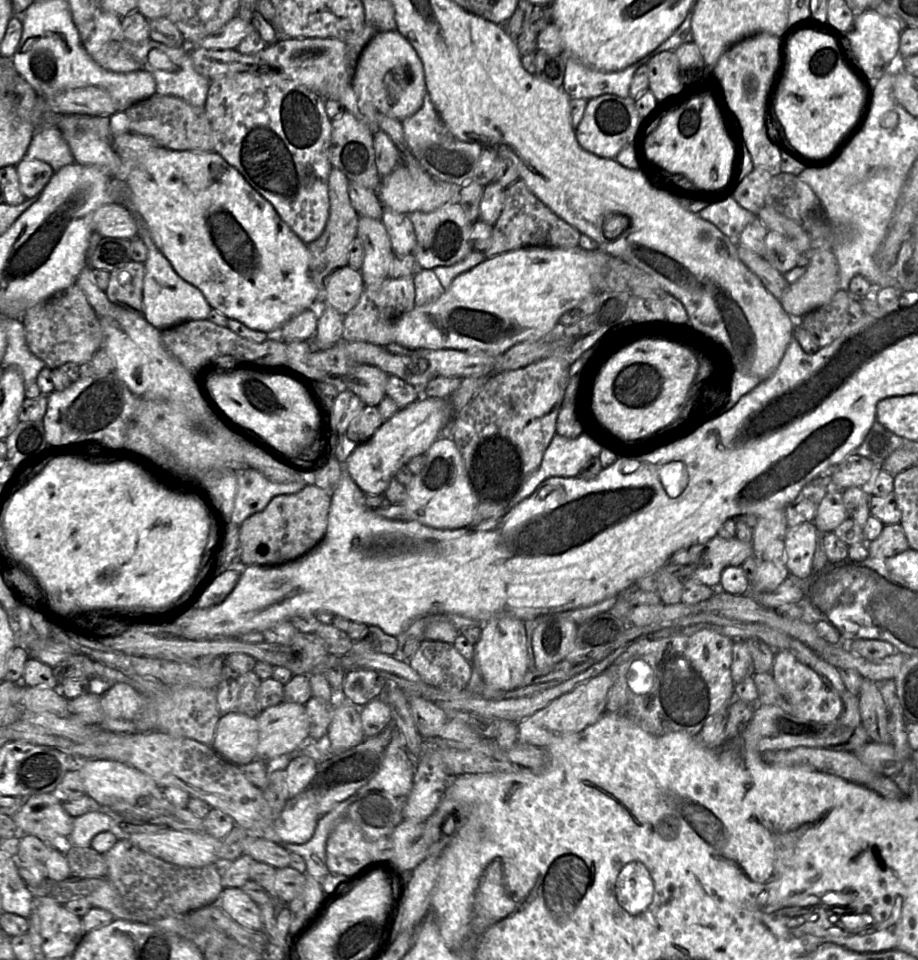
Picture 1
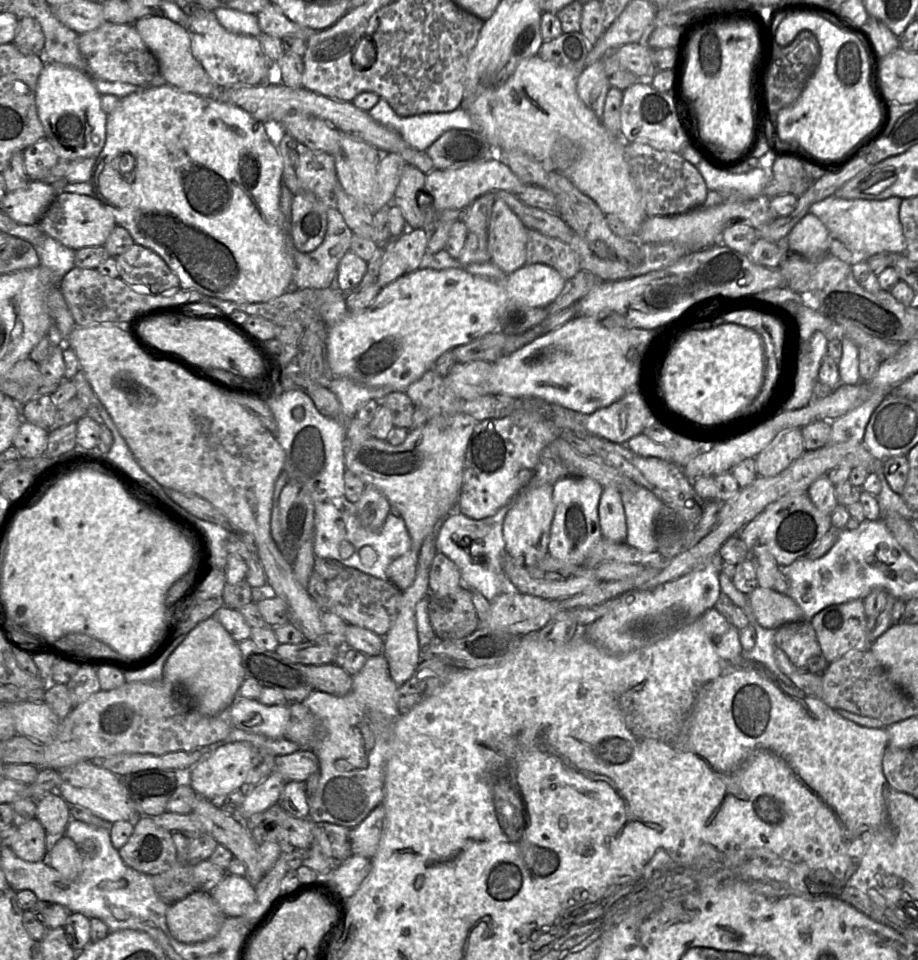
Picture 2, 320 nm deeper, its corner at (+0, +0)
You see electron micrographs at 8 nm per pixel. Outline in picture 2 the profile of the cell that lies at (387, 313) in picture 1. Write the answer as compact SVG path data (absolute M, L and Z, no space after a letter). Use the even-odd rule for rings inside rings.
M424 229L408 230L388 243L382 253L377 285L384 288L398 278L416 271L427 253L427 244L427 232Z

